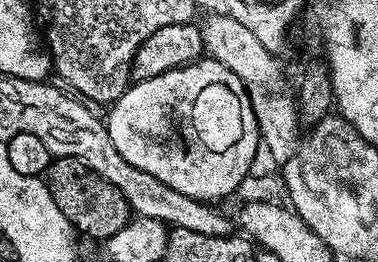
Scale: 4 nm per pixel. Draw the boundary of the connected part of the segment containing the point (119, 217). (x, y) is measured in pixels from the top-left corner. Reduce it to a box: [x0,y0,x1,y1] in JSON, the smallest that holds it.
[45,158,132,241]

